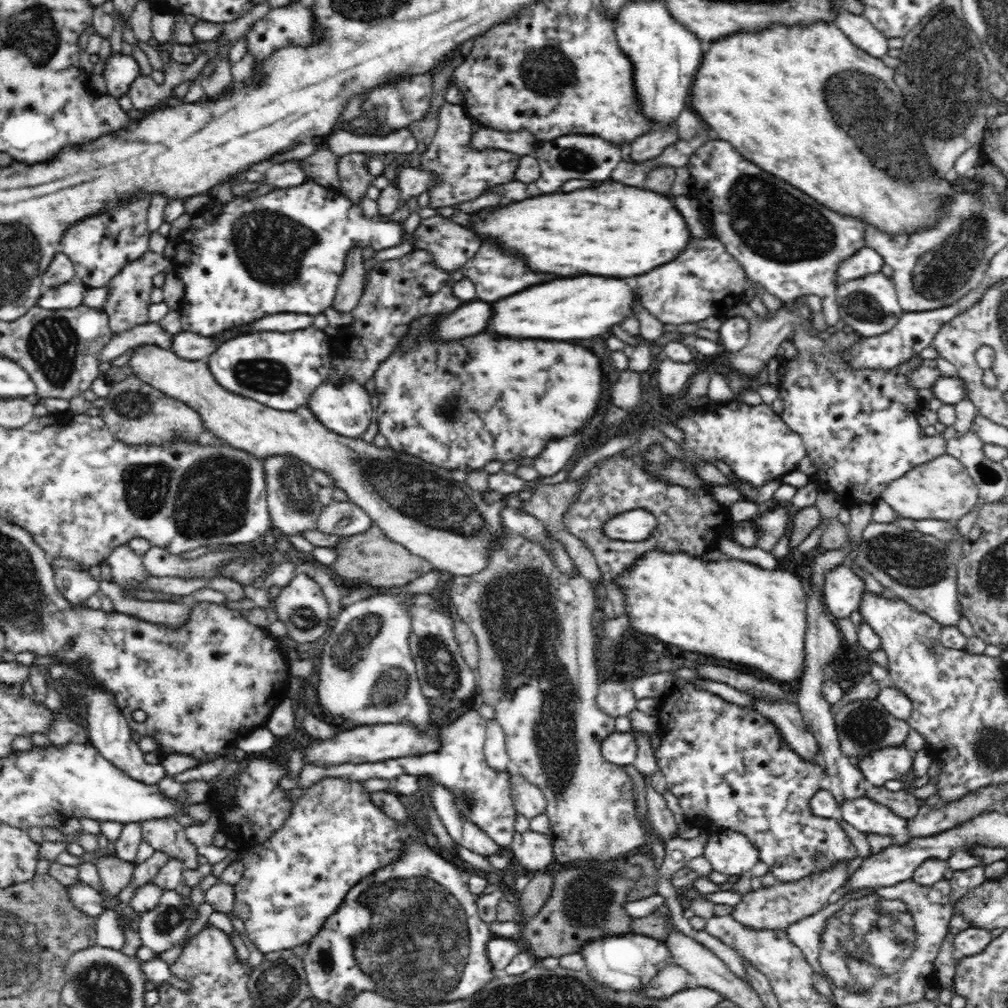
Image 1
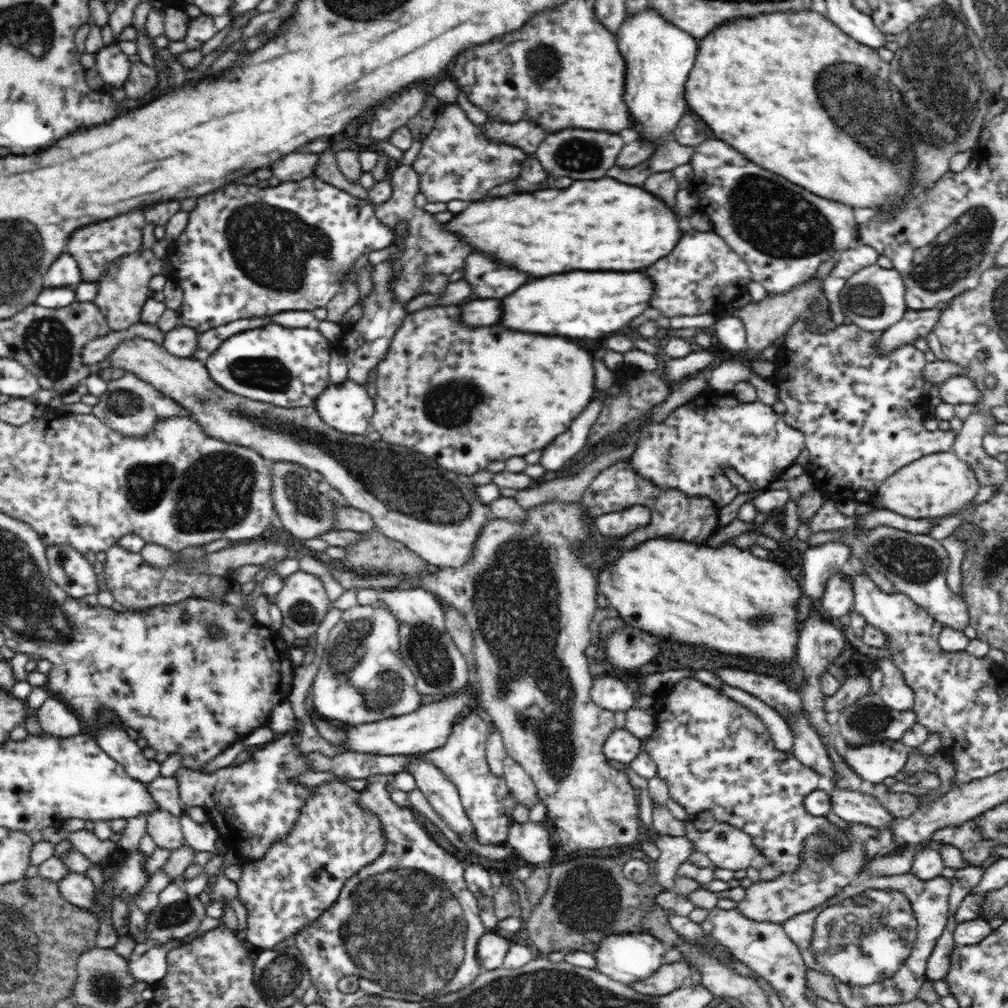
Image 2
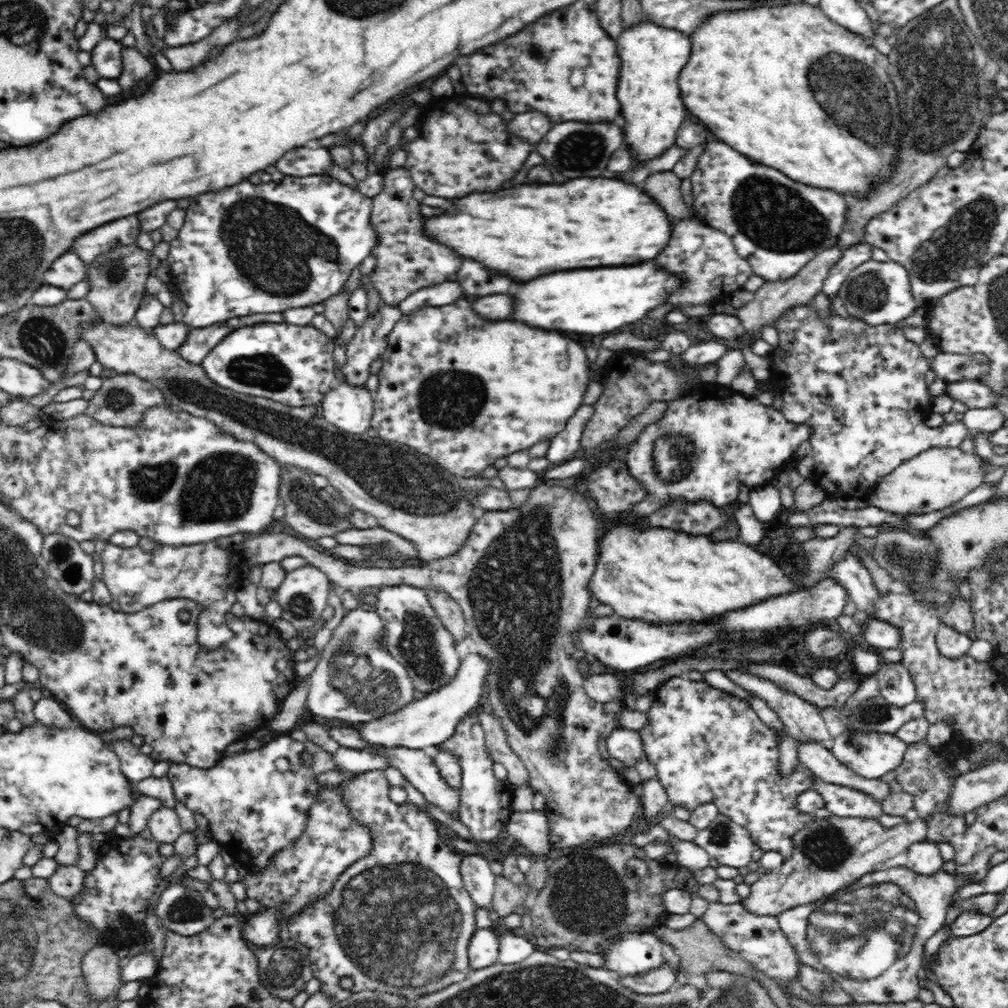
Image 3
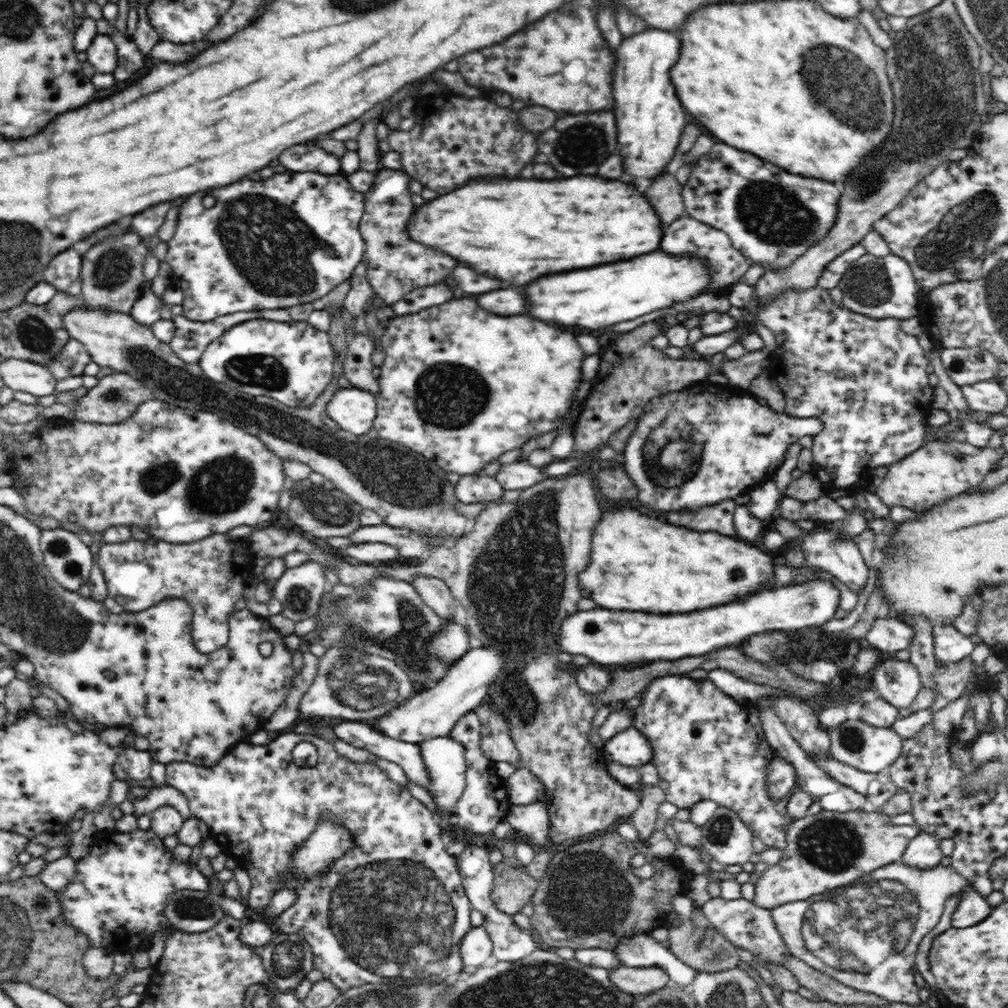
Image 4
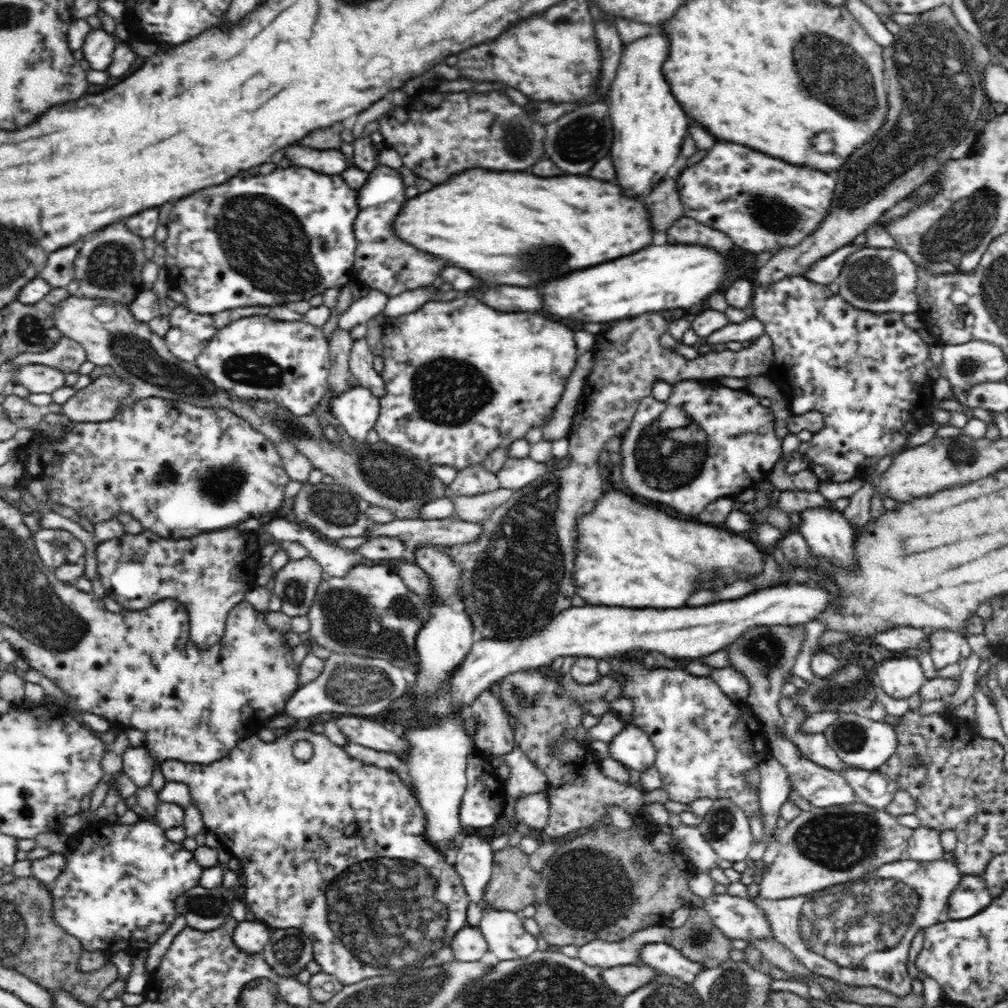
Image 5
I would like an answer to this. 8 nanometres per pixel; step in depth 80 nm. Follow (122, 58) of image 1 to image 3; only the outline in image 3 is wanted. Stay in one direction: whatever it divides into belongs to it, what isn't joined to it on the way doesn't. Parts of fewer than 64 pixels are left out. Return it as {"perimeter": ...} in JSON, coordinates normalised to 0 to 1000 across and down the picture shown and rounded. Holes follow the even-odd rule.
{"perimeter":[[[108,37],[90,51],[91,65],[99,74],[99,78],[117,79],[122,71],[121,46],[118,41]]]}

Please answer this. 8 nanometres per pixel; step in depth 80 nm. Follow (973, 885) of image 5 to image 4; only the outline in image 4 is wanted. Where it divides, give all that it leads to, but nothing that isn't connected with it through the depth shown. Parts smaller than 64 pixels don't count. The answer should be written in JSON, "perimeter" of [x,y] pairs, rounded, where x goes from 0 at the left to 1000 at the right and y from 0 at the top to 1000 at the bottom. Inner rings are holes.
{"perimeter":[[[960,878],[956,884],[950,902],[944,907],[944,920],[956,922],[976,914],[985,905],[978,891],[971,887],[966,880]]]}

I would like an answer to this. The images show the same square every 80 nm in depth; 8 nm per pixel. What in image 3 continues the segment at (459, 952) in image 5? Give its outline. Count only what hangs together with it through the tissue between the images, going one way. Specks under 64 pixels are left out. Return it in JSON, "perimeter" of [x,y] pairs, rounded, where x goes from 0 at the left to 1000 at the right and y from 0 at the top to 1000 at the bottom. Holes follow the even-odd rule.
{"perimeter":[[[474,922],[464,938],[464,951],[468,962],[477,962],[495,955],[495,929],[489,922]]]}

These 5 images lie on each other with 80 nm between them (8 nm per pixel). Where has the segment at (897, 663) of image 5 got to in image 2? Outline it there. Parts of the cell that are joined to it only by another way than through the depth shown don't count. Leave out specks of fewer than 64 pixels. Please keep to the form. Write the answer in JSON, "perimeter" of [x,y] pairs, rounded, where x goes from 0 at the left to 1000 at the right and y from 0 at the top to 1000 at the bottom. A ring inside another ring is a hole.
{"perimeter":[[[871,653],[872,663],[876,667],[875,682],[870,687],[884,704],[903,704],[907,698],[907,687],[897,675],[897,671],[883,653]]]}

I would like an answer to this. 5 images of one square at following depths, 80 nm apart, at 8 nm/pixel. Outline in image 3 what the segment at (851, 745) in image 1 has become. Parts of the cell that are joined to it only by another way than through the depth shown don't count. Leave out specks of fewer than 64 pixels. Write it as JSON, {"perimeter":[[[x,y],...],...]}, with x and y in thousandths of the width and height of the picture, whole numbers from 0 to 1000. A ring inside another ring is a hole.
{"perimeter":[[[873,689],[853,695],[847,700],[843,710],[837,714],[839,722],[849,726],[872,726],[889,728],[893,721],[903,714],[909,714],[917,708],[916,696],[907,694],[905,698],[895,702],[884,698]]]}

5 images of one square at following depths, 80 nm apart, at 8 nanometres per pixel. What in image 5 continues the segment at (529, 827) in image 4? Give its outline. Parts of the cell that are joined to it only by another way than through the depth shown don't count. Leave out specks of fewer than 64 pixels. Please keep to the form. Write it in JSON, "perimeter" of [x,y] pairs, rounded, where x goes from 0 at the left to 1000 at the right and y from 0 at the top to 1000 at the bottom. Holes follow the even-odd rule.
{"perimeter":[[[545,785],[532,786],[514,792],[511,798],[511,810],[508,815],[515,817],[518,824],[529,824],[534,827],[544,815]]]}

